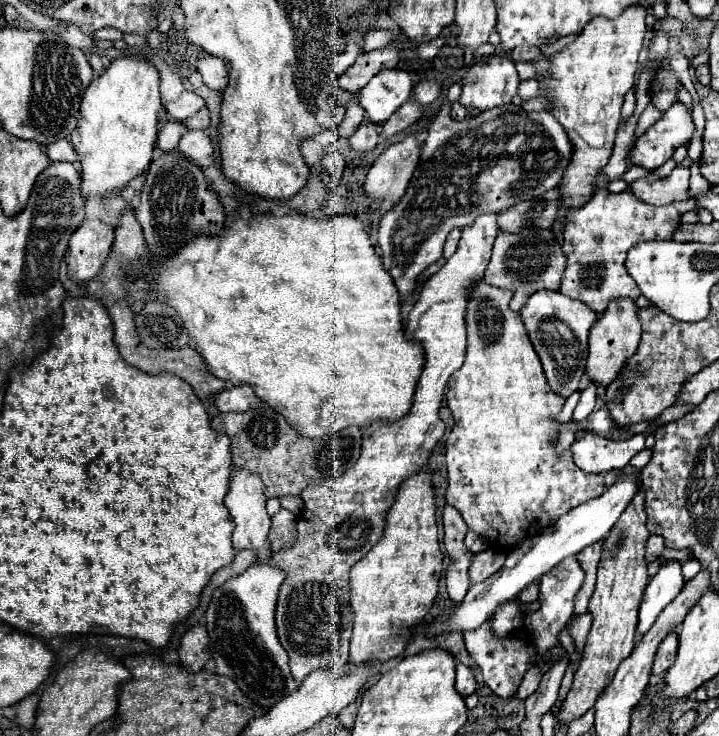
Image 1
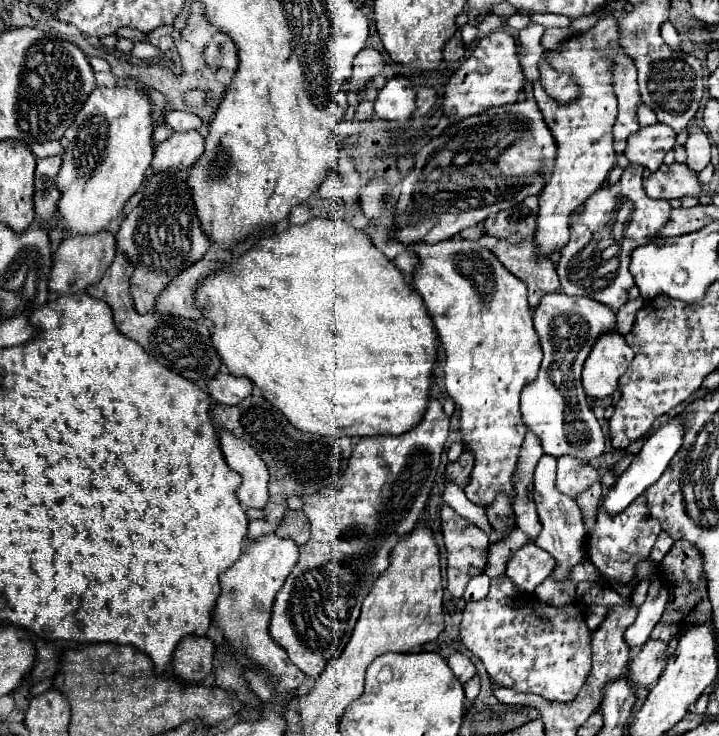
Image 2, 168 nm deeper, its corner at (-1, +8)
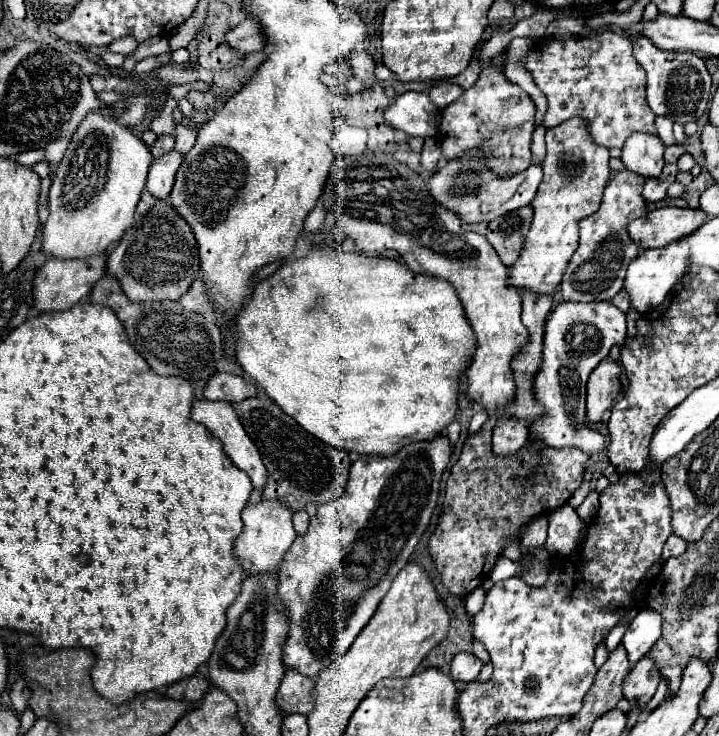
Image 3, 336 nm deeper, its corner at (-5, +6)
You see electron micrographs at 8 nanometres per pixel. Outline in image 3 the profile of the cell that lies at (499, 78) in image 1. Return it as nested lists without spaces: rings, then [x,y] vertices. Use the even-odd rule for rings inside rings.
[[[488,66],[478,82],[464,90],[458,102],[452,102],[442,110],[440,124],[440,146],[446,160],[460,160],[468,150],[480,148],[488,158],[486,168],[492,170],[498,178],[520,174],[530,166],[530,144],[534,132],[534,112],[536,106],[532,98],[510,84],[502,70]]]

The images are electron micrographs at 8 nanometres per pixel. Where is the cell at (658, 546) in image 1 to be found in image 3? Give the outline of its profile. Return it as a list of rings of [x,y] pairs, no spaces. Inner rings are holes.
[[[672,534],[672,536],[668,538],[668,542],[664,544],[664,552],[662,552],[662,558],[680,556],[680,554],[684,554],[686,546],[688,546],[688,542],[686,542],[686,540],[682,540],[680,536],[674,536],[674,534]]]

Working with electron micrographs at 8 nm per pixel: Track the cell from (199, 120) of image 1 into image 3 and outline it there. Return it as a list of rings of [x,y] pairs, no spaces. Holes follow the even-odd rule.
[[[158,136],[158,140],[150,146],[150,154],[152,158],[162,158],[164,154],[174,150],[174,136]]]

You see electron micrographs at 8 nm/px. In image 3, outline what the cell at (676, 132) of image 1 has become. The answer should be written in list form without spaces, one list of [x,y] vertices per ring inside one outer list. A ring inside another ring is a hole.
[[[632,134],[622,148],[620,160],[626,170],[644,178],[656,178],[664,168],[664,146],[654,134]]]

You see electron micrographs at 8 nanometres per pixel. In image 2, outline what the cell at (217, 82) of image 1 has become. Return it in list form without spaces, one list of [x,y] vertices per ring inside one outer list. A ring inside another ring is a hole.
[[[222,32],[214,34],[212,42],[204,50],[204,58],[206,58],[208,66],[216,66],[216,68],[224,68],[224,70],[238,68],[238,50],[236,50],[234,42]]]

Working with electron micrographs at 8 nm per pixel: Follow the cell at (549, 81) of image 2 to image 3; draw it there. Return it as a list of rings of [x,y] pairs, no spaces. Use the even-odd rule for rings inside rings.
[[[600,32],[596,36],[586,38],[568,38],[568,40],[538,40],[532,50],[522,58],[524,68],[532,74],[534,84],[546,94],[548,98],[548,112],[544,118],[546,128],[554,128],[570,118],[582,118],[588,124],[590,136],[598,146],[604,148],[622,148],[624,140],[634,132],[648,132],[656,134],[656,114],[650,110],[644,88],[646,88],[646,72],[638,66],[636,58],[632,56],[632,42],[616,32]]]

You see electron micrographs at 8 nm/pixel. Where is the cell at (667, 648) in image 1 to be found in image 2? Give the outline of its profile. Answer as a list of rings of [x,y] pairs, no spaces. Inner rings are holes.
[[[648,640],[628,664],[628,678],[640,688],[652,688],[666,666],[668,644],[662,640]]]

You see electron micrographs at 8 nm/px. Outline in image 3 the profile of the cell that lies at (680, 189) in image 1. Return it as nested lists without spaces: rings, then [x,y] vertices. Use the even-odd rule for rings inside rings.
[[[666,164],[660,178],[648,178],[644,184],[644,192],[642,196],[646,198],[646,202],[660,202],[666,196],[668,186],[674,182],[674,164]]]

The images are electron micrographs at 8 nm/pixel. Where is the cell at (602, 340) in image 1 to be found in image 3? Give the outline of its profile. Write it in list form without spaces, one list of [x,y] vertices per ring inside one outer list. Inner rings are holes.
[[[610,358],[602,360],[588,380],[588,394],[586,394],[586,418],[588,422],[600,422],[604,412],[610,410],[620,394],[620,376],[622,366],[612,362]]]

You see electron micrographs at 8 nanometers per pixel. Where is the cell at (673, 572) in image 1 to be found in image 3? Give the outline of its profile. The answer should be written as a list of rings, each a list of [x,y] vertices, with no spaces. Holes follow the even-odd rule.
[[[642,608],[626,628],[626,634],[622,638],[630,664],[636,664],[640,658],[644,658],[650,652],[654,642],[660,638],[660,630],[662,630],[660,614]]]

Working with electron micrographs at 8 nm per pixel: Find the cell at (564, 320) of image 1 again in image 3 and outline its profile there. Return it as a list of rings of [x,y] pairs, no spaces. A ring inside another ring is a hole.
[[[562,302],[552,310],[544,334],[544,362],[534,380],[534,396],[544,406],[546,414],[532,424],[532,434],[542,438],[546,446],[574,446],[586,454],[604,450],[604,436],[600,432],[588,430],[586,426],[586,382],[592,370],[610,354],[612,346],[622,346],[622,340],[626,340],[626,316],[612,302]]]

